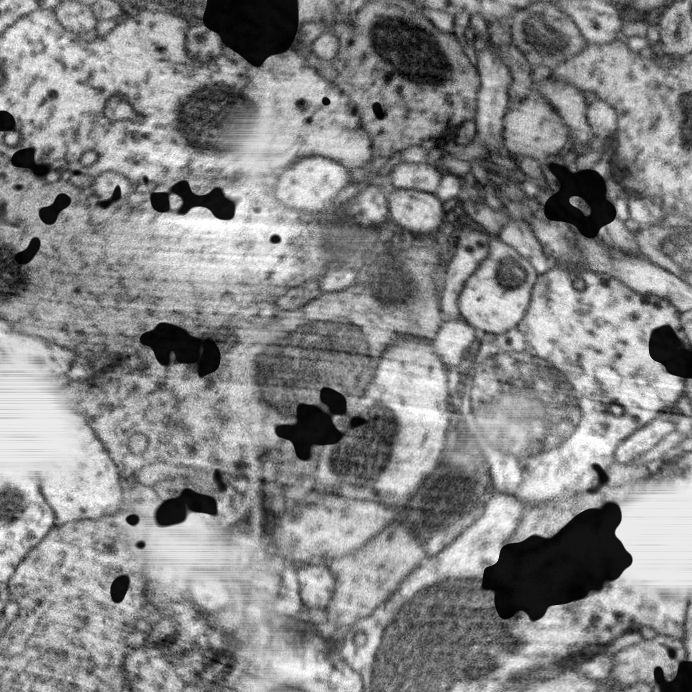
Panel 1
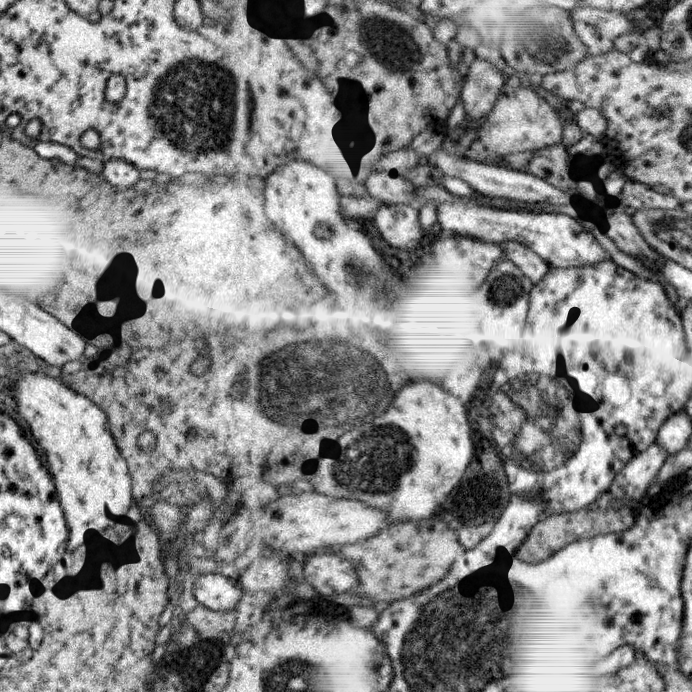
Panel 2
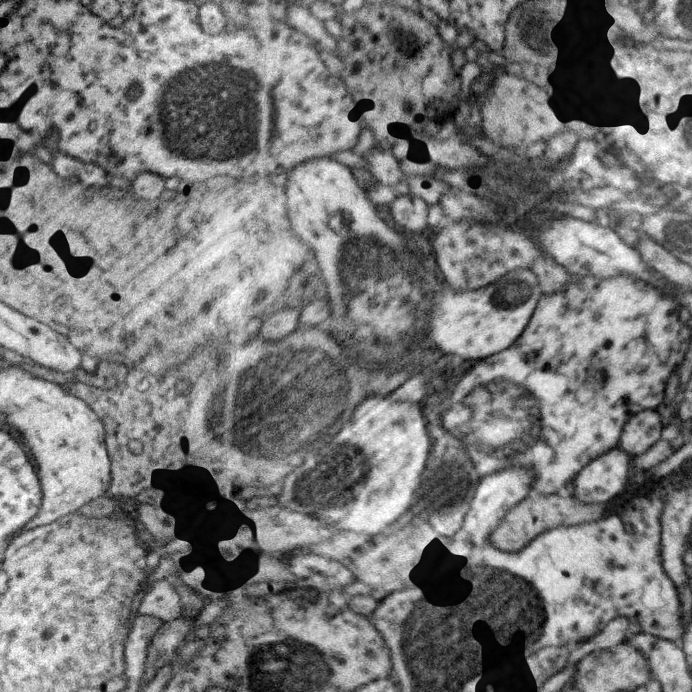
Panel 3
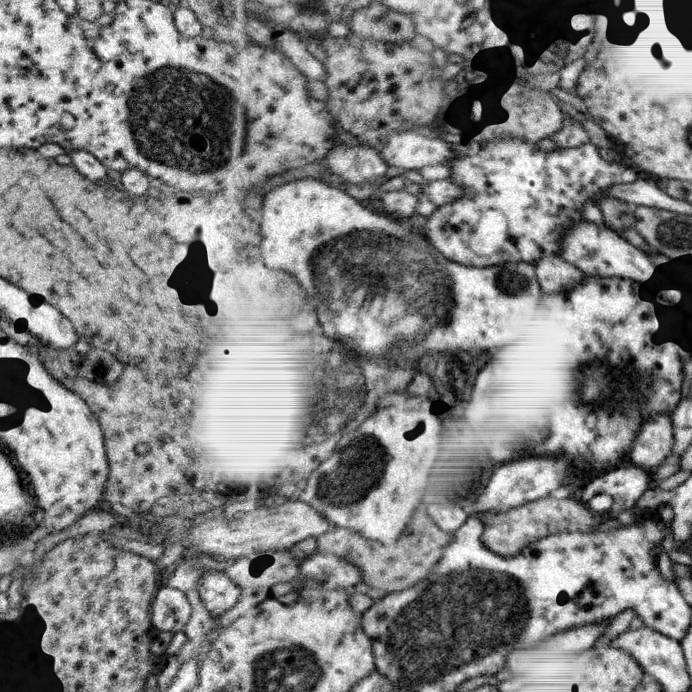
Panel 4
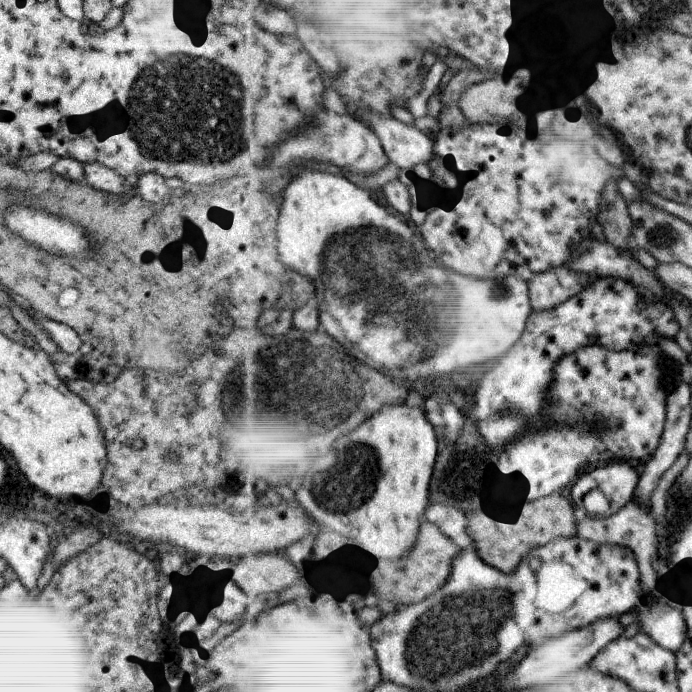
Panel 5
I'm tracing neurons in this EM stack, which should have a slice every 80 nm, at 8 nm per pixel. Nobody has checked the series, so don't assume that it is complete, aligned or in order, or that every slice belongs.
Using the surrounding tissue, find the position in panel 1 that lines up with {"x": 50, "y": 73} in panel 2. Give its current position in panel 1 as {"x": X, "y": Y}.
{"x": 46, "y": 90}

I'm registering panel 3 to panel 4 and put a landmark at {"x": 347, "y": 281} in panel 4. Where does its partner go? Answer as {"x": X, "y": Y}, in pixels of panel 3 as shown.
{"x": 355, "y": 283}

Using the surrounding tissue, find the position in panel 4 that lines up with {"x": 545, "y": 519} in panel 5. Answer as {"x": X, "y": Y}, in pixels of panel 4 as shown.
{"x": 549, "y": 516}

